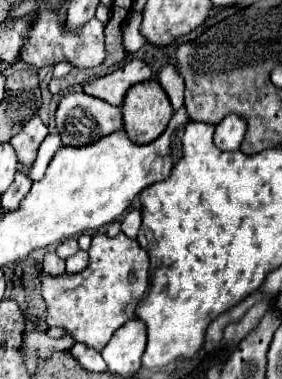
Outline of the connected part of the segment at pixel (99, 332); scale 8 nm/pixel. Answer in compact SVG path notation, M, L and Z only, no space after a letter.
M96 234L92 238L88 254L90 262L78 274L62 274L48 278L48 274L38 268L40 290L46 302L44 322L48 328L64 326L76 342L82 342L94 350L102 350L122 324L136 318L138 300L146 294L150 284L150 260L148 254L138 248L138 242L124 234L118 234L116 238Z

